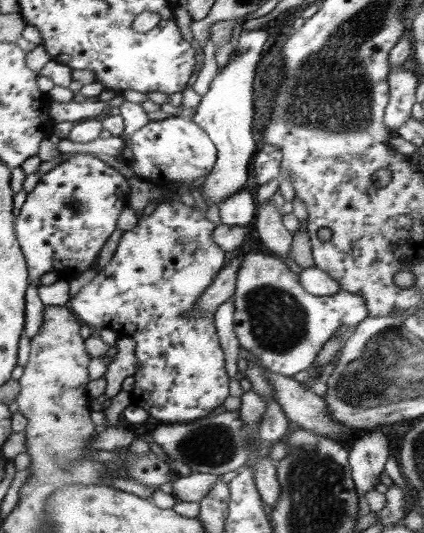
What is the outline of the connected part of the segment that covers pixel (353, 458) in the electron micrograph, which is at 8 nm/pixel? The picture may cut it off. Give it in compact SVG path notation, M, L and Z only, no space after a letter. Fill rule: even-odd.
M369 430L353 437L348 461L359 497L366 496L381 483L389 452L389 438L383 432Z

